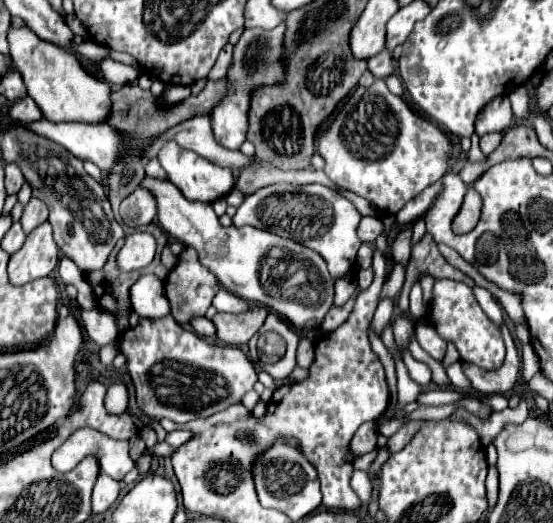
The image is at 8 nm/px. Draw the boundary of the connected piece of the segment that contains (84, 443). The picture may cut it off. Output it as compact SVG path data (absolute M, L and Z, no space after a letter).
M78 429L72 433L52 455L52 465L56 471L70 471L88 455L96 455L100 469L116 481L122 481L122 477L134 467L134 461L128 455L128 441L112 439L96 429Z

